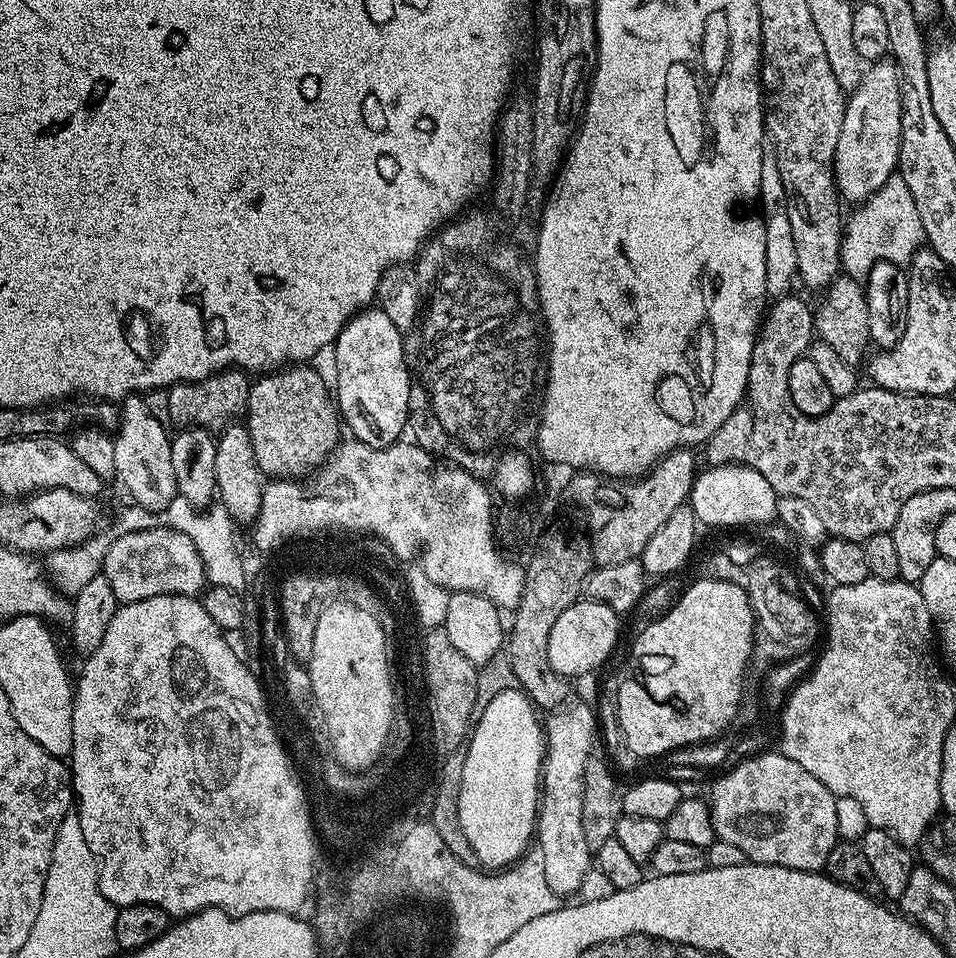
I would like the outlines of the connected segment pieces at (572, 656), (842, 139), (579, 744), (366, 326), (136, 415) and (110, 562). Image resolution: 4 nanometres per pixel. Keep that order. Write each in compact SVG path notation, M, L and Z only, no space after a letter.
M589 598L577 600L559 616L558 622L554 622L554 630L550 630L550 666L554 666L556 673L565 678L584 676L602 667L616 648L616 639L620 636L620 620L621 617L610 610L610 606Z
M884 58L877 64L869 63L864 69L862 82L847 97L842 118L842 134L838 134L838 150L832 169L836 171L836 190L841 201L849 200L852 206L871 198L897 171L900 163L902 138L902 94L898 70L891 59Z
M565 703L549 711L548 724L546 720L542 728L546 747L542 765L542 795L538 801L538 819L534 833L538 841L538 851L542 854L542 862L546 862L546 882L558 898L575 897L582 886L582 878L586 878L589 868L594 864L594 852L588 848L585 831L582 830L582 782L586 762L593 755L592 743L595 742L596 736L598 737L598 716L593 705L591 708L588 704L572 703Z
M369 306L352 317L338 334L334 395L343 423L366 446L389 448L405 435L410 406L410 360L404 357L402 329L394 326L379 306Z
M133 394L123 401L120 408L120 426L114 432L114 455L117 467L116 475L119 482L124 483L124 488L133 496L131 498L138 507L144 507L148 511L160 512L170 506L170 502L178 493L176 491L176 479L174 478L174 461L171 460L172 442L169 429L150 410L146 410L146 402L143 395Z
M165 527L138 530L136 533L121 531L108 545L102 575L106 578L106 582L110 582L117 605L140 602L142 598L152 598L162 594L199 597L206 588L203 562L199 556L198 546L186 534Z

